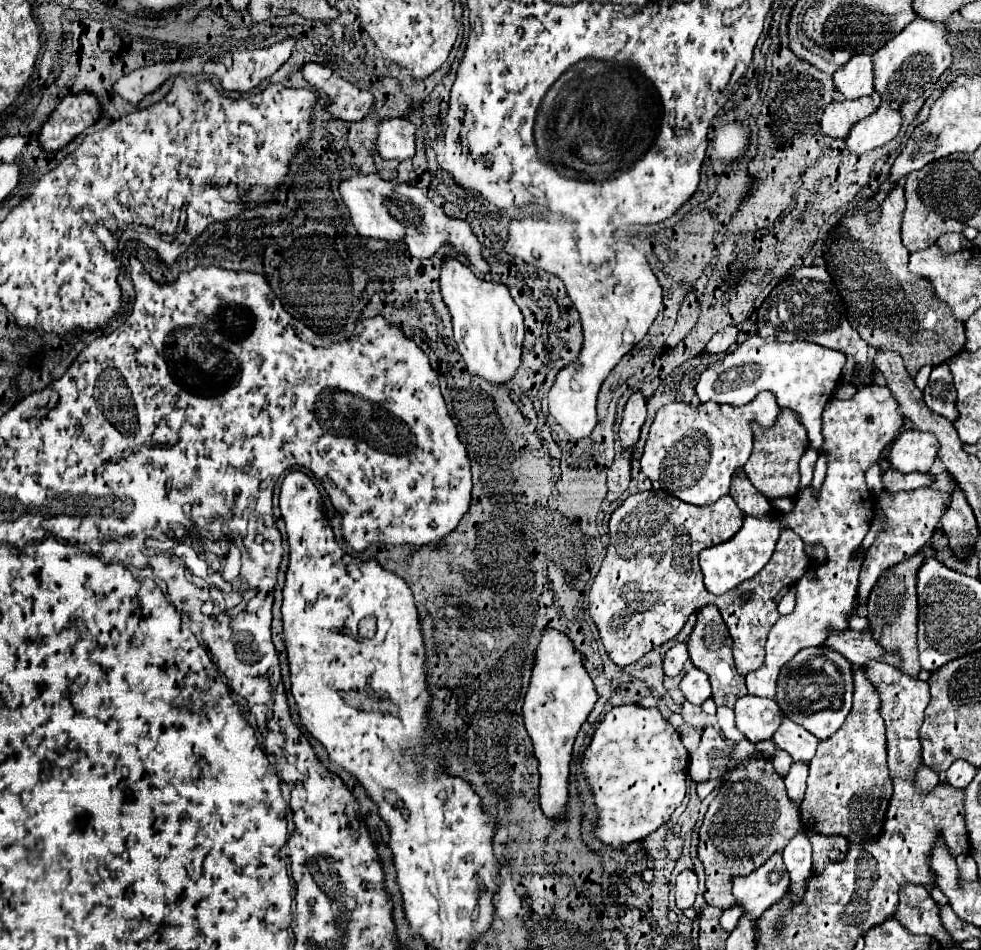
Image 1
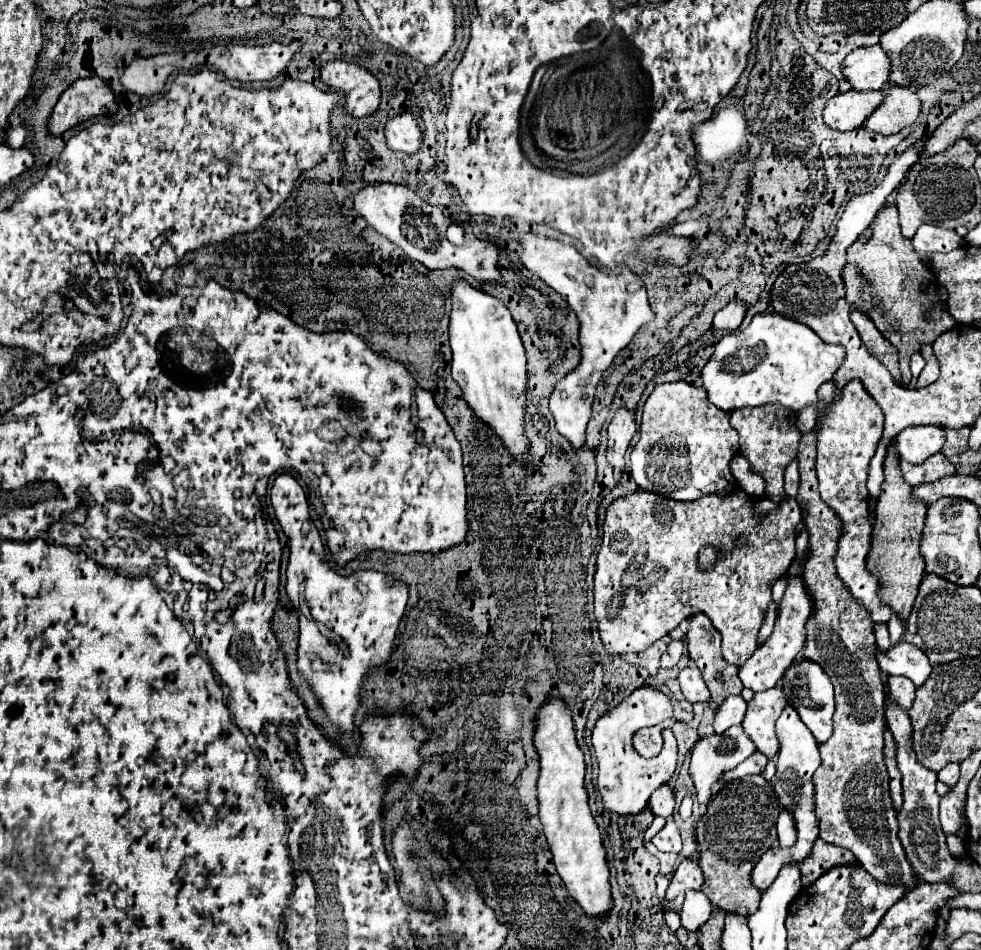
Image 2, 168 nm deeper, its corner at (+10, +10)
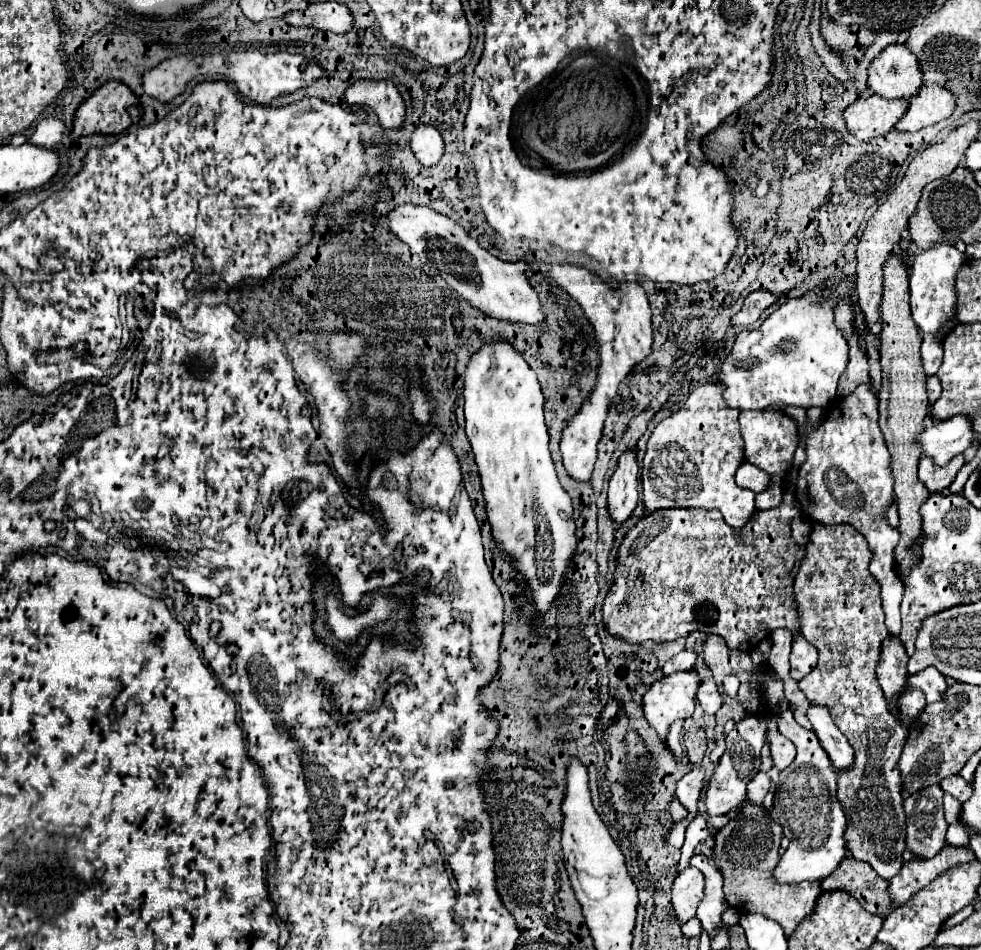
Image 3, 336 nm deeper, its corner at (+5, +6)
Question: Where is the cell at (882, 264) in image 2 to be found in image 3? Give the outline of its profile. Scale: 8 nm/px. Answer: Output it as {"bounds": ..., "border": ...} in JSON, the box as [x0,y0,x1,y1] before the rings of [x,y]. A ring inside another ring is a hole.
{"bounds":[880,252,930,578],"border":[[[892,252],[888,262],[884,264],[884,294],[882,294],[882,334],[880,334],[880,356],[882,356],[882,390],[880,398],[880,428],[886,438],[886,446],[890,450],[892,462],[892,478],[894,478],[894,496],[898,504],[898,532],[900,542],[894,550],[896,570],[904,578],[908,570],[912,570],[912,562],[916,562],[916,542],[920,542],[922,534],[922,516],[920,506],[930,496],[922,482],[916,478],[920,448],[916,446],[916,436],[922,430],[922,422],[928,414],[928,396],[926,396],[926,374],[920,362],[920,328],[912,320],[910,304],[908,304],[908,264],[904,264],[904,254]]]}

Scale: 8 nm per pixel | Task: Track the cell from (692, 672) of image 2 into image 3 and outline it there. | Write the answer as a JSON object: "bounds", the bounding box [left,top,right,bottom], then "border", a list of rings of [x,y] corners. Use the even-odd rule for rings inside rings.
{"bounds":[696,678,722,714],"border":[[[712,678],[700,682],[700,690],[696,694],[696,700],[700,702],[700,706],[706,714],[714,714],[722,706],[722,696],[720,696]]]}

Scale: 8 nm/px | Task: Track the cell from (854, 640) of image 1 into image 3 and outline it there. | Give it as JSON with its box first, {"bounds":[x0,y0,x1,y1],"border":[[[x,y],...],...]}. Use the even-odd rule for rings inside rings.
{"bounds":[908,666,946,702],"border":[[[928,666],[924,668],[920,674],[910,674],[908,676],[908,684],[912,688],[918,688],[926,694],[926,700],[928,702],[938,702],[942,692],[946,690],[946,680],[944,676],[934,668],[934,666]]]}

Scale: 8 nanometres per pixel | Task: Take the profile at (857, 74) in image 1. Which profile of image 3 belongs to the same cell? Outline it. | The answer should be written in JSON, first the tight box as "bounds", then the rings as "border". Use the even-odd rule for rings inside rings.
{"bounds":[868,44,920,98],"border":[[[904,44],[886,46],[868,66],[868,88],[882,98],[910,98],[920,86],[918,58]]]}

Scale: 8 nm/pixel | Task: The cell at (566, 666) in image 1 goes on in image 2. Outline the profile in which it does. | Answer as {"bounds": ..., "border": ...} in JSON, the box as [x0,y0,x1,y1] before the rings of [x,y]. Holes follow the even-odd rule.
{"bounds":[535,700,613,918],"border":[[[549,700],[541,714],[537,714],[535,728],[535,748],[541,758],[541,778],[539,778],[539,818],[545,828],[549,848],[553,852],[553,862],[559,876],[563,878],[567,892],[583,912],[591,918],[607,918],[613,908],[607,852],[601,840],[595,818],[591,816],[585,792],[585,762],[583,752],[577,746],[573,720],[567,704],[563,700]]]}

